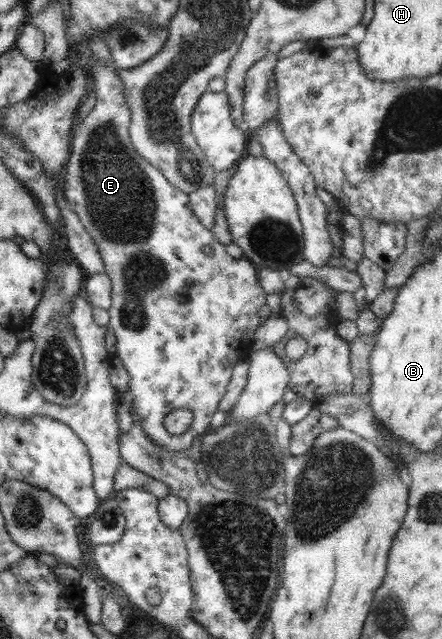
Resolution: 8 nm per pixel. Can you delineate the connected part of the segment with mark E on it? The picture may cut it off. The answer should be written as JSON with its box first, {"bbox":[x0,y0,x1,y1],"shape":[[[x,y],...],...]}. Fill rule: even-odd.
{"bbox":[62,60,266,451],"shape":[[[93,60],[90,63],[90,75],[92,75],[91,88],[96,94],[96,104],[84,120],[77,124],[70,136],[69,156],[62,175],[63,194],[67,199],[67,204],[74,213],[78,214],[86,232],[90,234],[94,244],[96,244],[96,248],[98,248],[98,252],[102,256],[102,262],[104,262],[105,275],[108,275],[111,281],[112,305],[108,310],[110,318],[107,328],[115,336],[115,349],[117,350],[115,356],[122,360],[124,368],[126,368],[130,378],[132,378],[128,383],[127,394],[132,395],[130,411],[132,412],[132,417],[134,417],[134,423],[136,418],[139,419],[139,424],[145,434],[157,445],[163,445],[170,451],[182,451],[183,449],[188,449],[196,437],[211,429],[211,419],[215,411],[218,410],[219,403],[226,393],[233,369],[238,362],[248,359],[252,350],[253,333],[260,325],[258,310],[266,304],[266,294],[259,284],[258,275],[252,263],[244,257],[236,260],[226,253],[224,245],[218,243],[211,231],[206,229],[195,216],[190,205],[189,194],[174,187],[161,171],[158,171],[156,167],[148,163],[148,160],[144,159],[135,150],[129,134],[131,111],[125,98],[124,84],[116,70],[105,61]],[[206,246],[212,248],[212,257],[208,257],[202,251],[202,248]],[[177,409],[188,409],[194,416],[190,428],[179,435],[167,432],[163,424],[164,417]]]}

